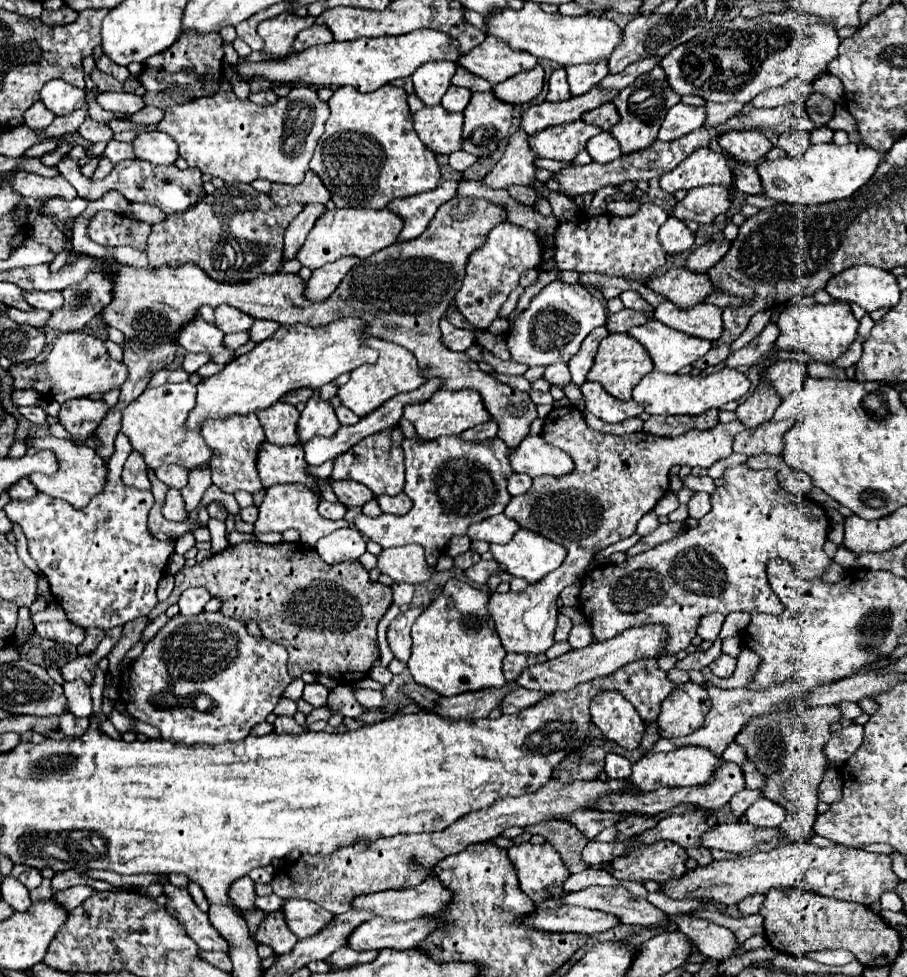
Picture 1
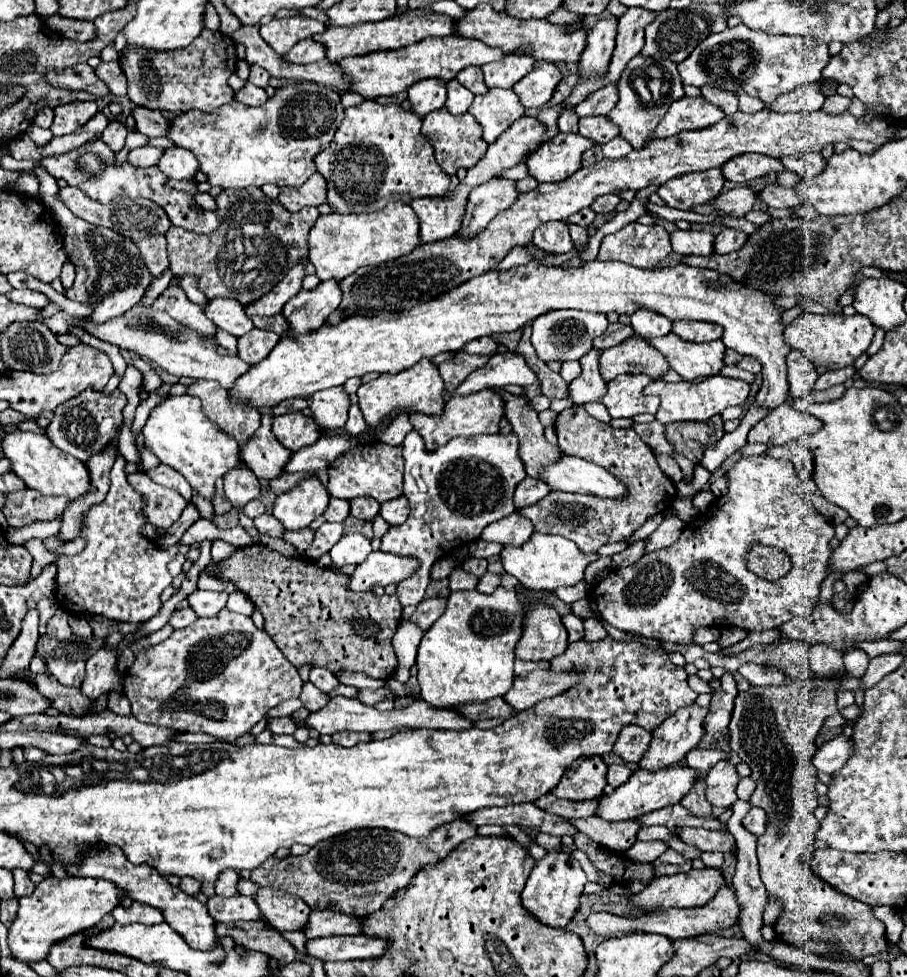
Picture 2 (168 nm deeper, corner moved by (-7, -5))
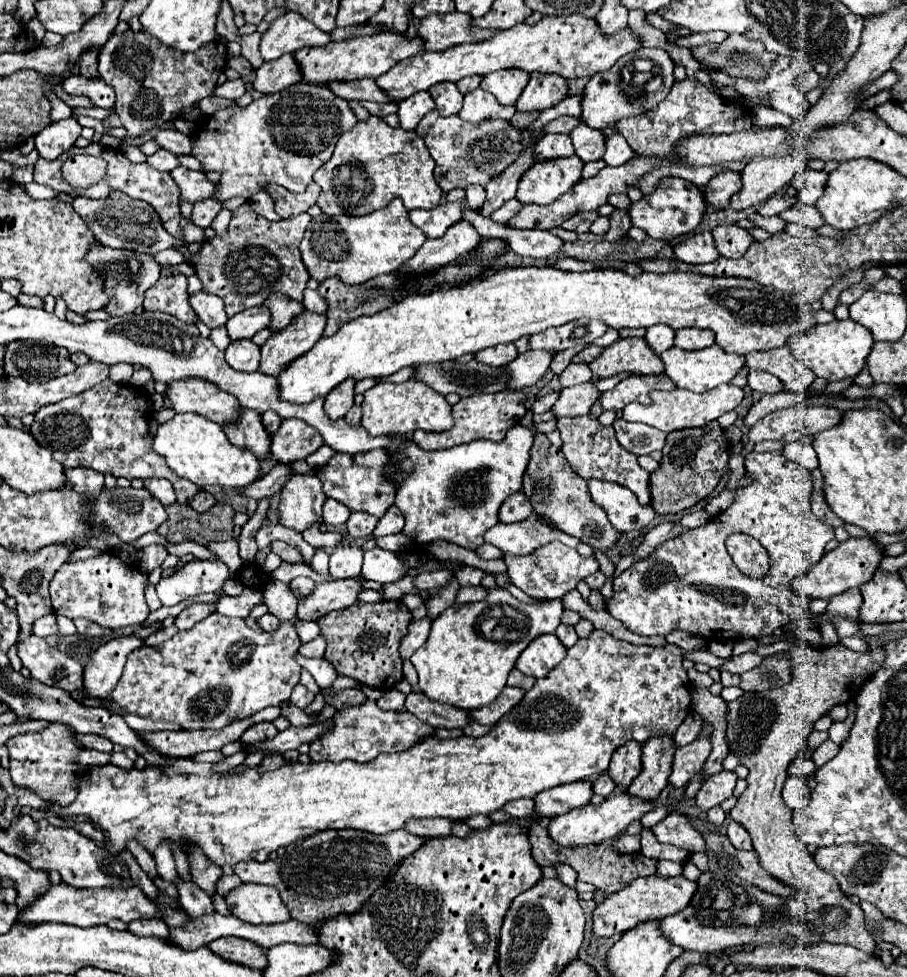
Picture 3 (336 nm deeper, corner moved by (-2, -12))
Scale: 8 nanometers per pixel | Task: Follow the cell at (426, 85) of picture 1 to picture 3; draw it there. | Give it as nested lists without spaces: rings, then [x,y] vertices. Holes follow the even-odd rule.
[[[418,92],[406,100],[398,102],[398,116],[400,116],[400,126],[404,130],[414,130],[418,122],[436,108],[432,96],[428,92]]]

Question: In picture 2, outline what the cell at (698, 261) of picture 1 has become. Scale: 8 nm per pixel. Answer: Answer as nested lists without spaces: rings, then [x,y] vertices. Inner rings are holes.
[[[723,229],[717,237],[715,237],[715,253],[725,255],[731,253],[735,249],[741,249],[747,241],[747,233],[741,229]]]

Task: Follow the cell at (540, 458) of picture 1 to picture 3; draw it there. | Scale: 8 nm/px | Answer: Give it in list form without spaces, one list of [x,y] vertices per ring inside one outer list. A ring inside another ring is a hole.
[[[588,480],[588,492],[592,500],[606,510],[608,520],[618,532],[644,530],[656,516],[652,506],[640,506],[626,486],[606,480]]]

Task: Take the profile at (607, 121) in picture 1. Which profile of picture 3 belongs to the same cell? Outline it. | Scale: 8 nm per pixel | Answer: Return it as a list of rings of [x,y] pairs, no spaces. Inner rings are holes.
[[[580,124],[576,126],[572,132],[570,132],[570,138],[574,142],[574,148],[576,148],[576,156],[582,160],[582,162],[592,162],[592,160],[600,160],[604,156],[604,150],[606,150],[606,138],[600,130],[594,130],[586,124]]]

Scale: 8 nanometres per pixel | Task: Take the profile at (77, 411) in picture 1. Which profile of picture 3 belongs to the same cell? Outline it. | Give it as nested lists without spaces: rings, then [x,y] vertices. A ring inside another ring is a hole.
[[[104,380],[82,394],[40,408],[36,412],[36,422],[30,426],[30,434],[52,452],[54,460],[66,468],[84,466],[128,480],[146,480],[152,476],[168,478],[176,488],[180,504],[188,504],[200,492],[200,488],[190,480],[170,472],[162,458],[152,450],[152,438],[148,436],[146,426],[146,396],[142,392],[130,390],[128,384]]]

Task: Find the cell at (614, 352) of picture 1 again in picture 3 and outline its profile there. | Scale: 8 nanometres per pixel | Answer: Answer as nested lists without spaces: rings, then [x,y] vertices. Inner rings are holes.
[[[624,338],[608,346],[590,370],[594,378],[610,378],[620,372],[628,374],[662,374],[662,360],[648,348],[644,338]]]

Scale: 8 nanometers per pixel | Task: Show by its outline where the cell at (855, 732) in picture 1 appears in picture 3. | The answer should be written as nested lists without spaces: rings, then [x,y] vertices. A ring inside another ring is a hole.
[[[798,758],[798,760],[794,760],[794,764],[790,764],[790,776],[812,776],[818,768],[816,768],[816,764],[810,760],[810,758]]]

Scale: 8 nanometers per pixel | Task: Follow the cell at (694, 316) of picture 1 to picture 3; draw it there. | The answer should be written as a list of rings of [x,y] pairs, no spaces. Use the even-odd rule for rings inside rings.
[[[700,328],[676,330],[674,346],[682,348],[682,350],[702,350],[710,344],[714,344],[714,332],[712,330],[700,330]]]

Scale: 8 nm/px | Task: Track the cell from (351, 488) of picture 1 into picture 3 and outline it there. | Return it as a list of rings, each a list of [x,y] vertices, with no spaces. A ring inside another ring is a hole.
[[[352,512],[346,526],[348,526],[348,534],[354,536],[354,538],[360,538],[360,536],[370,536],[372,530],[376,528],[378,524],[378,518],[376,516],[370,516],[368,512]]]

